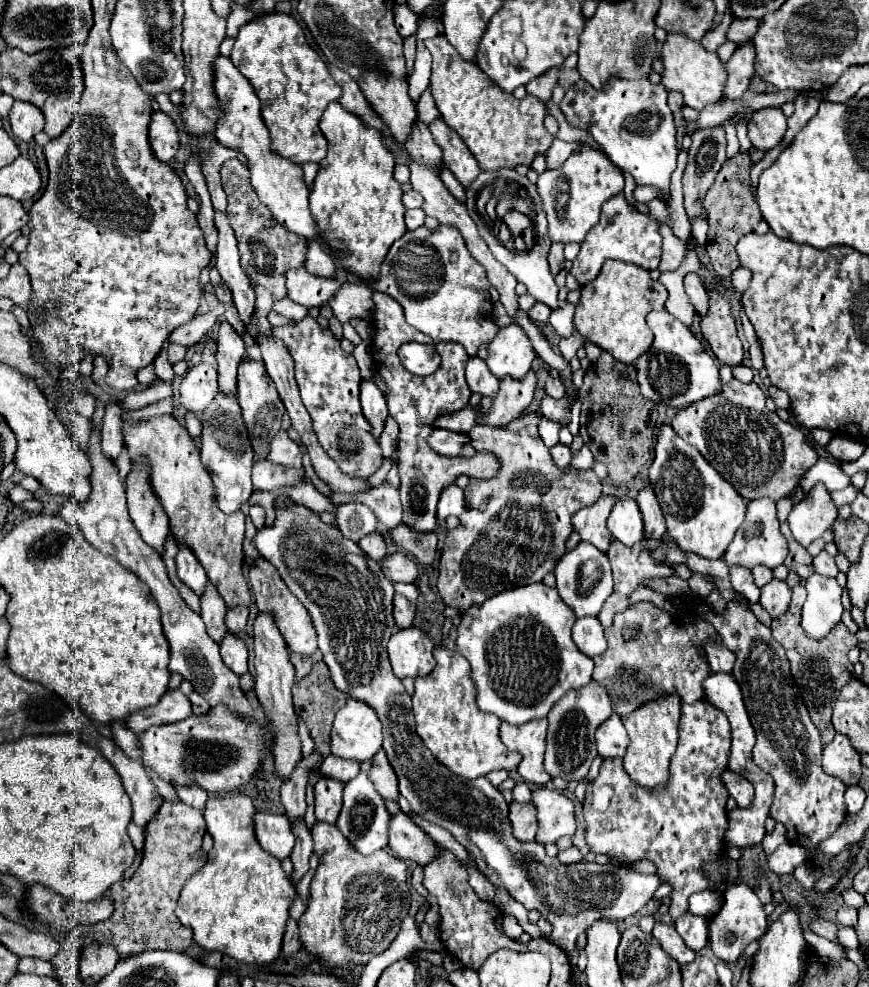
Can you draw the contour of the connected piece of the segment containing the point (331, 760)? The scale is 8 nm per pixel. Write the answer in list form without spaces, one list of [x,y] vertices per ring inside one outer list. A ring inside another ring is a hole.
[[[328,756],[324,758],[322,766],[320,766],[320,776],[324,778],[334,778],[334,780],[340,780],[340,782],[350,782],[354,776],[358,774],[358,764],[354,764],[352,760],[342,760],[342,758],[336,758],[336,756]]]

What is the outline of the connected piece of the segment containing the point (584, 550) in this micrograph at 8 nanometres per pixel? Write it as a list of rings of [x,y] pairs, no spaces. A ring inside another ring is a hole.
[[[578,544],[572,552],[566,552],[564,556],[562,556],[562,560],[558,560],[558,564],[556,564],[556,570],[554,570],[554,574],[556,574],[556,588],[558,588],[558,594],[562,596],[562,600],[572,608],[572,612],[576,614],[576,618],[584,618],[584,616],[596,616],[598,612],[600,612],[600,608],[602,608],[602,604],[606,602],[606,598],[612,594],[612,576],[610,576],[610,564],[608,564],[608,560],[606,560],[606,554],[602,554],[602,552],[598,552],[598,548],[594,548],[592,544]],[[586,560],[594,560],[596,564],[598,564],[598,568],[600,568],[600,580],[598,582],[594,582],[588,590],[582,590],[582,576],[580,576],[580,566],[582,566],[582,562],[586,562]]]

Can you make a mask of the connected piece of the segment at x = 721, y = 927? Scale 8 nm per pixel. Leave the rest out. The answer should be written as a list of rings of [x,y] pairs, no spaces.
[[[732,884],[722,892],[722,900],[722,908],[710,920],[710,946],[718,960],[734,964],[744,948],[768,930],[768,916],[764,914],[764,906],[760,904],[754,890],[746,884]]]

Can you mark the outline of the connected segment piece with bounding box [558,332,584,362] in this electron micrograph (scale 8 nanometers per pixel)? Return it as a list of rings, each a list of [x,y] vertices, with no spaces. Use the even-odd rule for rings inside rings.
[[[574,332],[570,338],[562,338],[560,344],[558,344],[562,358],[564,358],[566,362],[570,362],[570,360],[576,356],[576,350],[582,348],[582,344],[584,344],[584,340],[578,336],[578,332]]]

